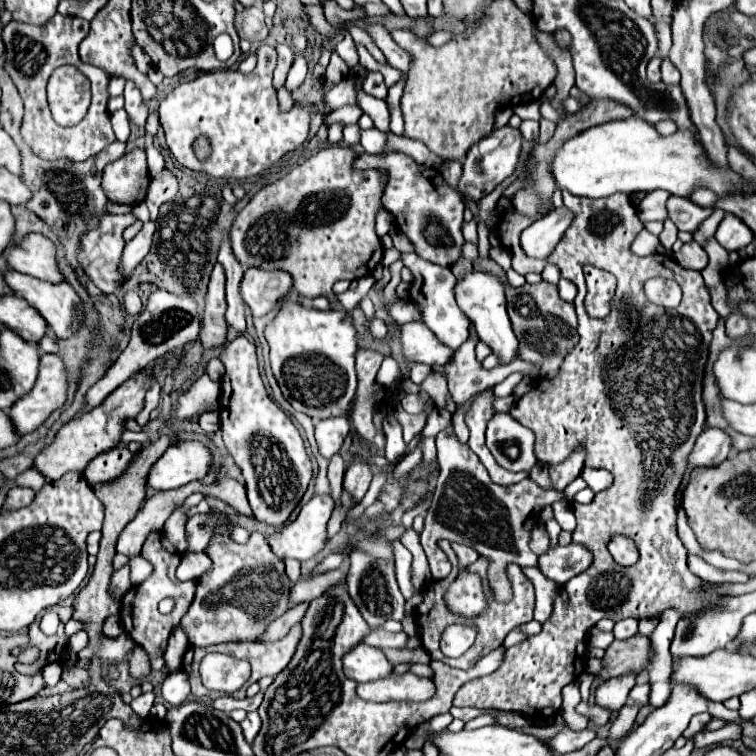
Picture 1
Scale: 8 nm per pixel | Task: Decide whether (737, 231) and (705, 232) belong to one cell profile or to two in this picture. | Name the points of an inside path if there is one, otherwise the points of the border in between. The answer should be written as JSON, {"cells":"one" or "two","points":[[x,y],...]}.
{"cells":"two","points":[[715,238],[716,231],[718,230],[718,227],[720,226],[722,219],[725,217],[725,214]]}

